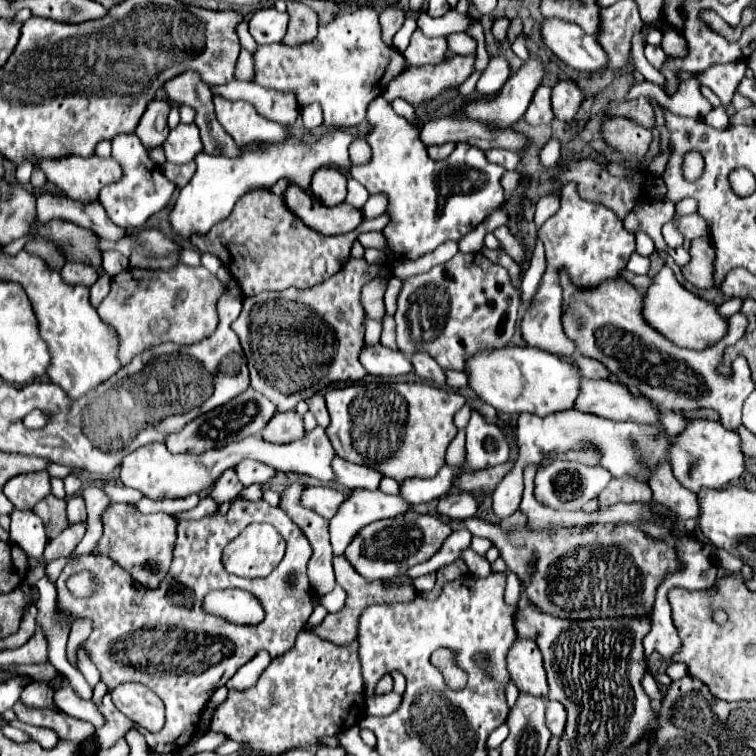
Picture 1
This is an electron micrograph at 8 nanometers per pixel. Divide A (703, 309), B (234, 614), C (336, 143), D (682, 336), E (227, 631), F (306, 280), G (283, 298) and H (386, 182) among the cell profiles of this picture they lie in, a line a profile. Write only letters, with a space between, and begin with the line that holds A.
A D
B
C
E
F
G
H

